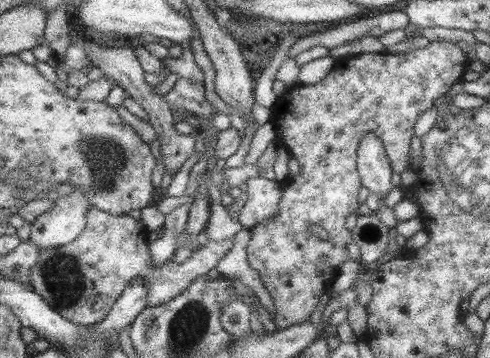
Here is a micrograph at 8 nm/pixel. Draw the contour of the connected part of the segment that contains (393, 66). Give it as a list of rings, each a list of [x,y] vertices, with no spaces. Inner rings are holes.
[[[435,41],[422,49],[406,50],[399,54],[369,52],[341,57],[337,65],[338,67],[323,81],[315,85],[302,84],[285,90],[278,99],[276,112],[271,119],[276,135],[280,137],[280,145],[283,145],[301,166],[297,176],[285,181],[286,189],[283,190],[279,202],[279,211],[250,229],[248,262],[259,272],[263,285],[275,300],[277,308],[275,325],[279,330],[310,321],[315,308],[325,295],[323,291],[332,289],[331,285],[309,285],[309,283],[334,281],[339,275],[339,269],[345,263],[350,261],[363,263],[361,248],[357,245],[352,230],[345,227],[347,225],[345,219],[359,209],[360,191],[364,184],[358,171],[358,149],[364,135],[371,132],[381,139],[394,174],[410,169],[407,152],[410,150],[409,139],[413,135],[414,121],[423,111],[441,102],[449,87],[463,75],[467,57],[459,51],[457,43]],[[313,223],[321,225],[327,231],[326,240],[320,240],[313,235],[314,231],[310,226]]]

